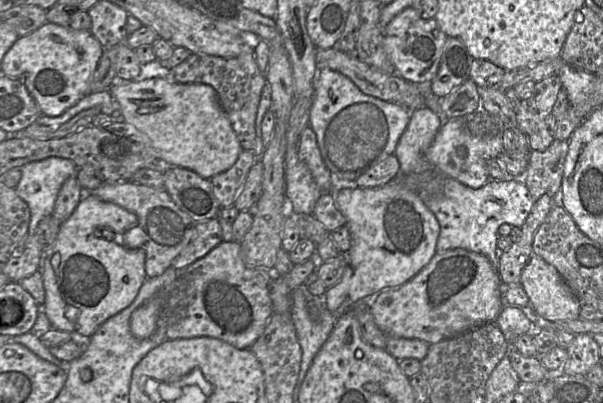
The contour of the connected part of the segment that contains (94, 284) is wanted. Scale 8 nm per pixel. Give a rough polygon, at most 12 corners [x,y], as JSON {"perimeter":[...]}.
{"perimeter":[[84,194],[42,253],[42,312],[88,340],[134,302],[135,214]]}

